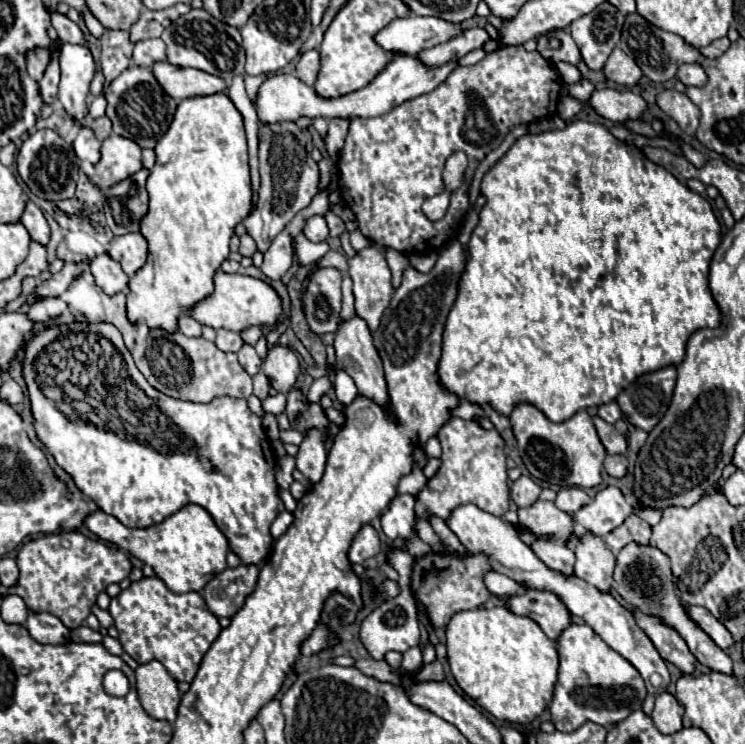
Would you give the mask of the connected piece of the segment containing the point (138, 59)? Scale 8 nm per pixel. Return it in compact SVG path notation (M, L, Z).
M161 38L137 42L133 50L133 60L141 68L151 68L155 62L165 60L165 42Z

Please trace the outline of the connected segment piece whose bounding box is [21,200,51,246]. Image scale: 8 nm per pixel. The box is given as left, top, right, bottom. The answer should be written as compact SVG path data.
M27 200L27 208L25 208L23 216L21 216L21 224L27 228L33 242L39 242L41 246L47 246L49 236L51 236L49 224L47 224L43 212L29 200Z

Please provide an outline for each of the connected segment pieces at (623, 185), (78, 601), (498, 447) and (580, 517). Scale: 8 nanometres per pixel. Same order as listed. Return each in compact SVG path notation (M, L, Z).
M575 120L575 122L569 122L563 130L553 130L553 132L541 132L541 134L525 134L521 136L511 148L509 152L483 176L481 180L481 192L485 194L487 198L487 204L481 208L479 212L479 224L477 228L473 230L471 234L471 240L467 244L467 266L465 266L465 272L461 276L461 282L459 282L459 294L457 294L457 300L447 316L447 324L445 324L445 334L443 334L443 354L441 354L441 360L439 360L439 382L449 390L449 392L455 392L461 400L469 400L473 404L481 404L481 406L487 406L491 404L499 414L503 416L509 416L509 412L521 404L521 402L527 402L527 404L533 404L537 406L549 420L553 422L563 422L563 420L569 420L577 410L583 410L583 408L591 408L591 406L601 406L601 404L609 404L617 398L617 394L621 390L625 390L635 378L639 378L641 374L649 374L649 372L655 372L655 370L661 370L665 366L679 366L685 358L685 346L687 346L687 340L689 336L695 332L695 330L701 330L701 328L717 328L721 324L721 312L719 312L719 306L717 302L713 300L711 296L711 290L709 290L709 282L707 282L707 276L709 276L709 264L711 264L711 258L713 258L713 252L717 250L719 242L721 242L721 226L713 214L713 208L711 204L699 196L697 192L689 190L683 182L679 182L669 170L665 170L663 166L659 164L653 164L649 158L645 158L645 154L631 146L631 154L629 154L629 146L621 140L617 140L603 124L597 124L597 122L585 122L585 120Z
M77 530L29 540L17 554L17 566L21 576L17 586L9 588L9 594L21 596L33 612L51 612L69 630L79 628L85 622L99 592L109 584L127 578L133 568L129 556L121 548L101 540L91 540Z
M453 418L439 430L439 442L443 446L441 466L437 474L427 480L425 488L415 498L415 518L437 516L449 518L449 512L461 504L477 504L493 516L503 516L509 510L509 486L505 464L505 442L497 430L485 430L477 420Z
M607 486L575 514L575 522L597 536L607 536L613 528L623 524L625 516L631 514L633 506L627 502L621 490L617 486Z

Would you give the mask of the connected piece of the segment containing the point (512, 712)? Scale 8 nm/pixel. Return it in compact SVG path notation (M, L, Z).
M497 606L491 610L475 608L455 614L447 624L445 634L447 634L447 658L453 678L469 698L473 698L497 720L513 724L529 724L549 706L553 698L553 686L558 678L559 657L555 644L531 618L517 616L509 612L505 606Z

